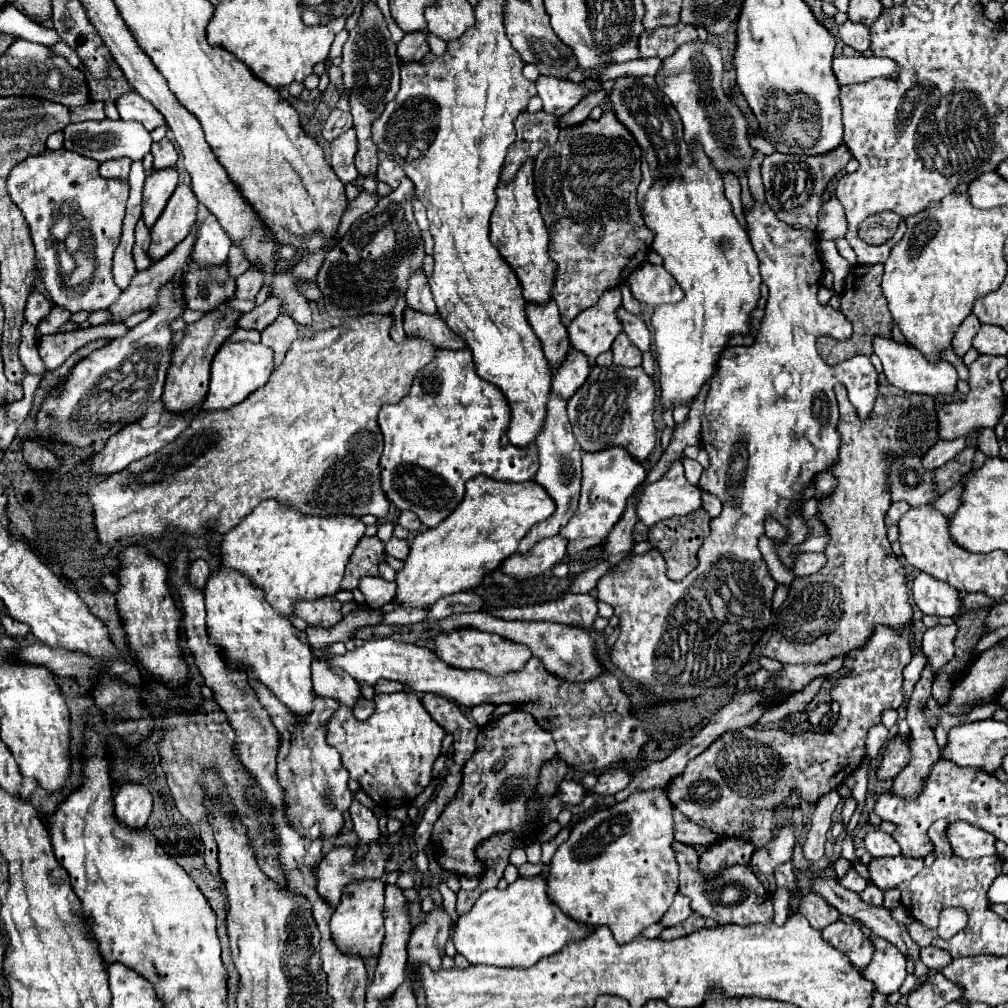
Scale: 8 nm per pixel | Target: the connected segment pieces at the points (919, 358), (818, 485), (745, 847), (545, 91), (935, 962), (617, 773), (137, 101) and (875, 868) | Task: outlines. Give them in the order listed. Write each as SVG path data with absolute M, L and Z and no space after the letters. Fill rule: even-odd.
M883 336L873 338L873 352L879 356L889 384L893 384L895 388L899 388L903 392L917 392L917 394L929 394L929 396L955 392L959 376L957 376L957 370L945 360L941 360L939 364L933 364L921 352L917 352L913 346L899 344L899 342L895 342L891 338L883 338Z
M830 471L818 474L815 478L816 497L831 493L837 486L837 481Z
M725 838L721 840L721 844L713 844L713 848L707 848L701 854L699 872L703 876L713 876L715 872L719 874L735 864L749 864L753 850L755 850L753 844L745 844L743 840Z
M539 76L537 82L537 96L543 100L543 110L553 116L565 116L573 106L587 96L585 88L569 80L557 80L553 76Z
M927 946L927 948L921 948L921 960L927 968L933 968L933 970L943 970L945 966L951 964L951 954L947 950L941 950L941 948L935 948L935 946Z
M607 768L601 776L599 782L595 784L595 792L599 794L615 794L623 790L631 780L631 772L625 768Z
M131 92L131 94L125 94L119 102L117 102L117 110L119 110L119 116L123 120L135 120L135 122L141 122L145 130L155 130L159 126L167 126L163 114L151 104L147 102L145 98L141 98L137 92Z
M885 856L885 858L875 858L869 864L871 880L877 888L889 890L899 886L901 882L911 880L923 870L925 862L923 858L911 858L911 856Z

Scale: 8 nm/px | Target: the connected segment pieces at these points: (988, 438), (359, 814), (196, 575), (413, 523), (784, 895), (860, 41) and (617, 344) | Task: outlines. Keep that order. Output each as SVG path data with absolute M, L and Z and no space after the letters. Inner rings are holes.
M979 428L977 430L977 446L985 456L999 456L999 444L993 428Z
M353 800L349 806L349 814L351 814L351 820L355 824L355 832L357 832L359 840L365 840L365 844L369 844L369 842L379 838L377 818L373 816L373 812L369 808L365 808L361 802Z
M195 560L191 566L189 566L189 582L193 584L193 586L197 586L197 588L205 588L205 584L207 584L207 580L209 580L209 574L211 574L211 570L209 570L209 566L207 566L207 562L205 560Z
M409 510L399 512L399 520L397 520L397 524L403 526L403 528L407 528L409 532L417 532L417 530L421 528L421 520L419 520L413 512L409 512Z
M777 888L773 892L773 908L775 908L773 924L775 926L785 924L787 918L789 918L789 892L785 888Z
M847 20L839 26L839 36L847 46L851 46L859 54L867 52L871 46L871 30L865 24L855 24Z
M621 332L615 342L613 342L613 362L619 366L641 366L641 350L635 348L635 344L631 344L631 340Z

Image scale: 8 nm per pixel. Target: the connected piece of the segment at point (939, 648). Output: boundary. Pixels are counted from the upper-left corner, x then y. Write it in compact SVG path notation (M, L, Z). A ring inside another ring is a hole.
M933 626L927 628L921 640L921 648L929 660L929 664L933 666L933 670L937 672L937 668L943 668L943 664L947 664L953 658L953 640L957 634L957 626Z

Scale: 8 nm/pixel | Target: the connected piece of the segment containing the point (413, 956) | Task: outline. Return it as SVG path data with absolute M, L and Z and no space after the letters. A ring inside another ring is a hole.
M435 908L427 914L425 924L417 926L409 940L409 962L425 962L433 970L441 968L441 956L445 954L445 942L449 938L451 918L443 908Z

